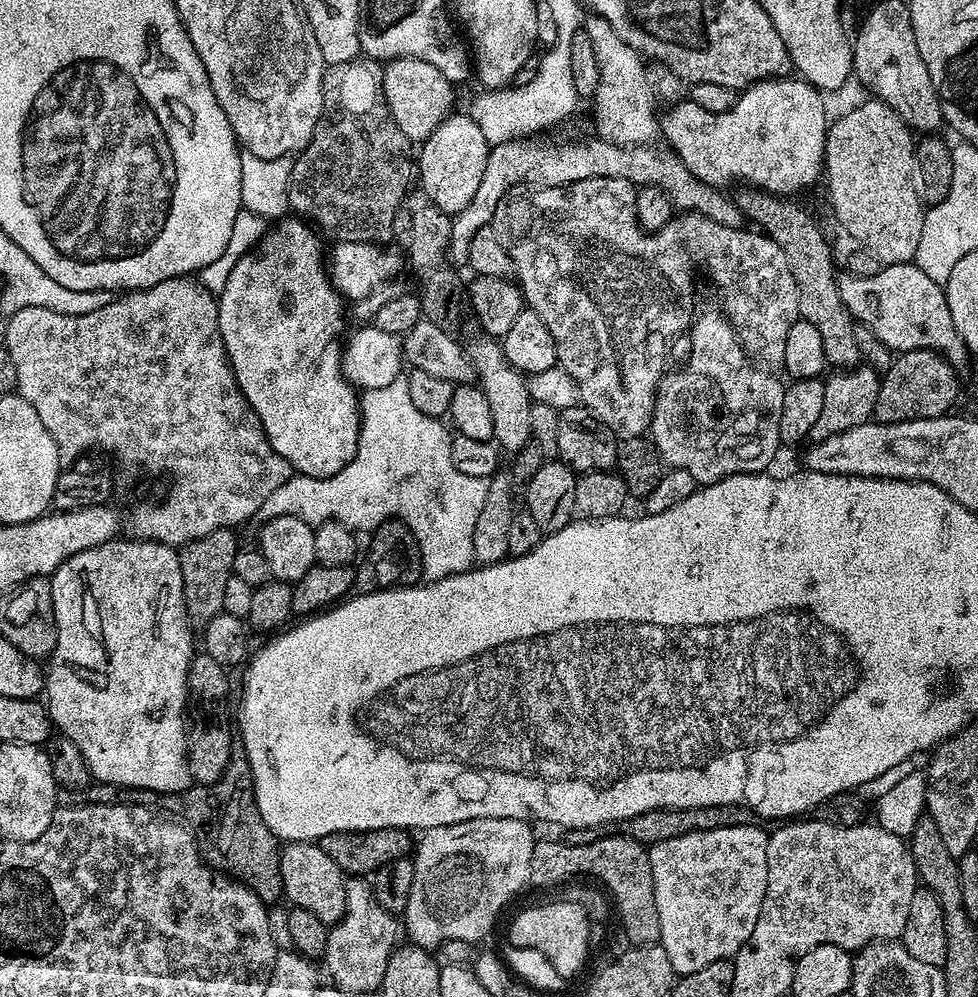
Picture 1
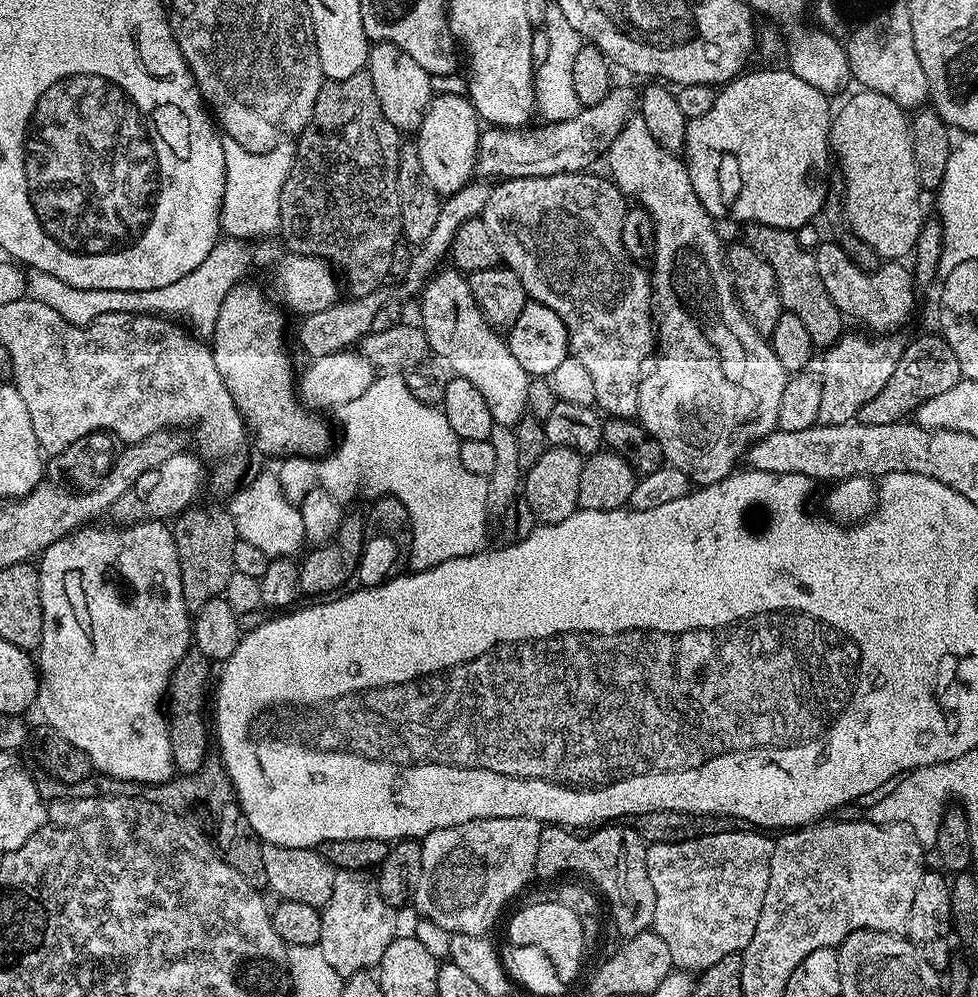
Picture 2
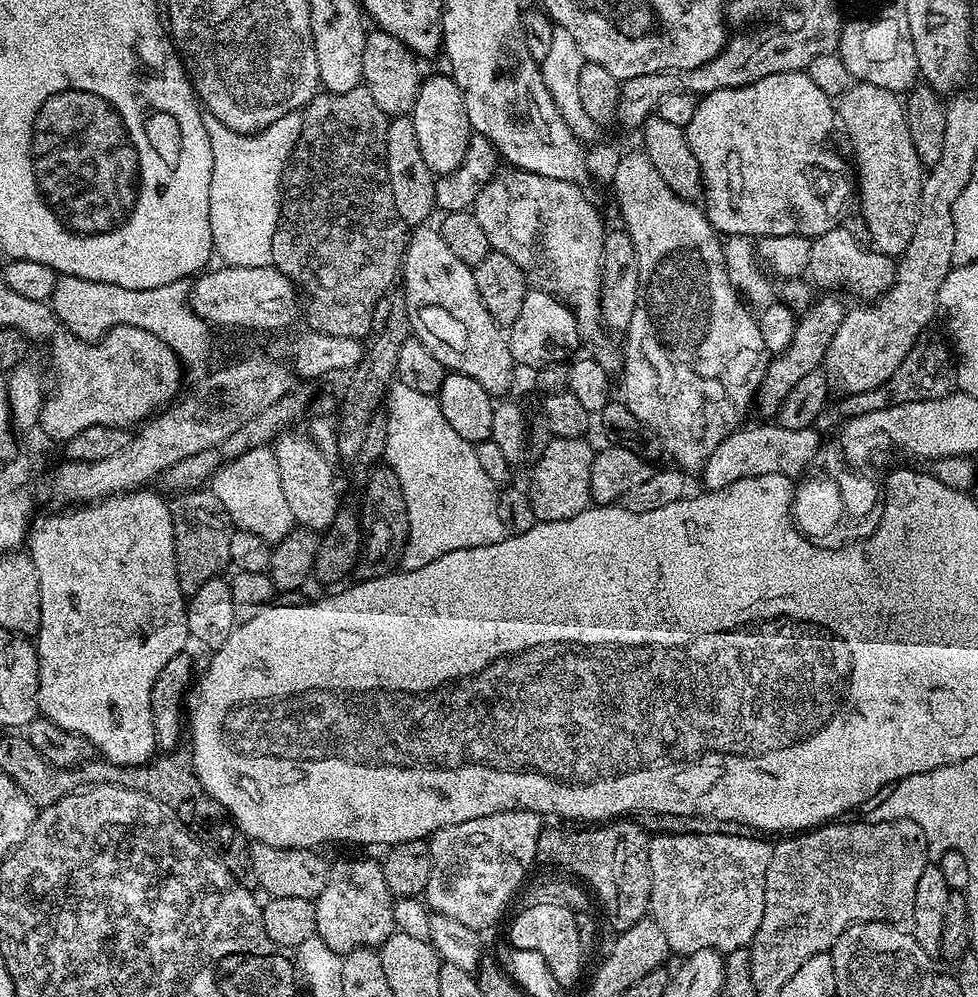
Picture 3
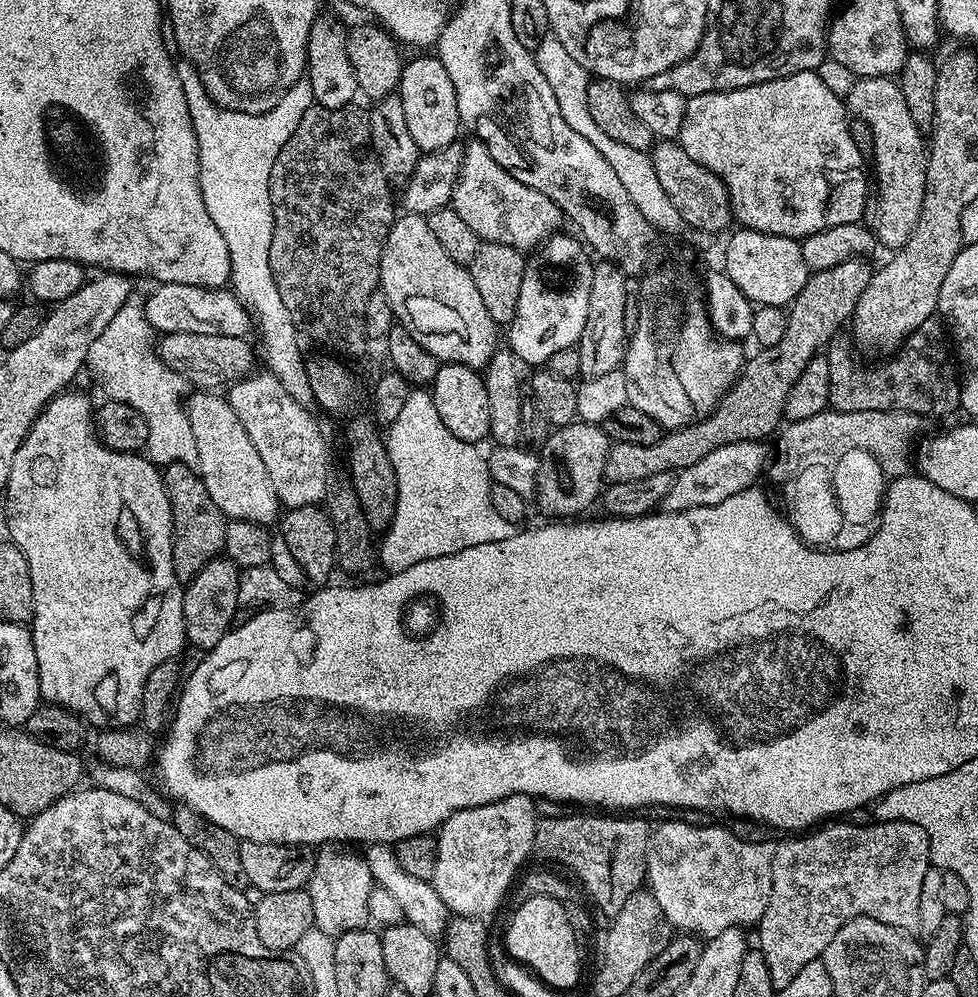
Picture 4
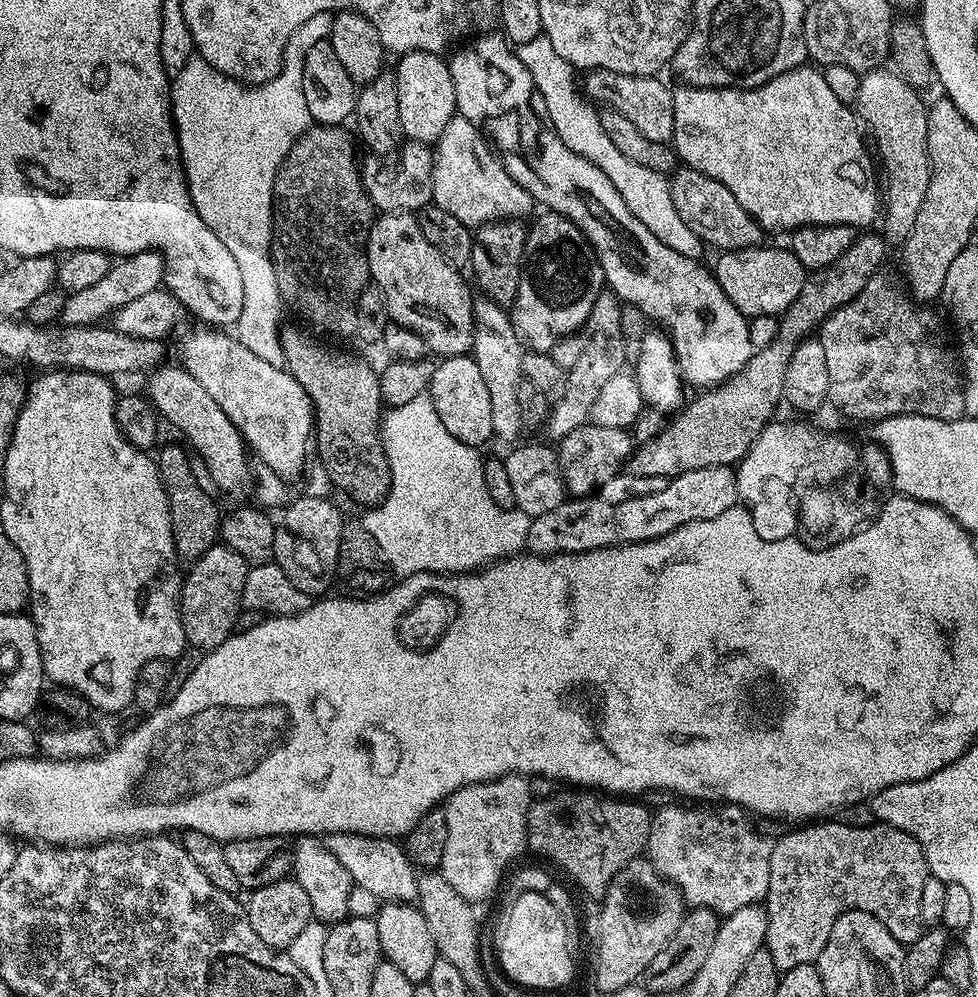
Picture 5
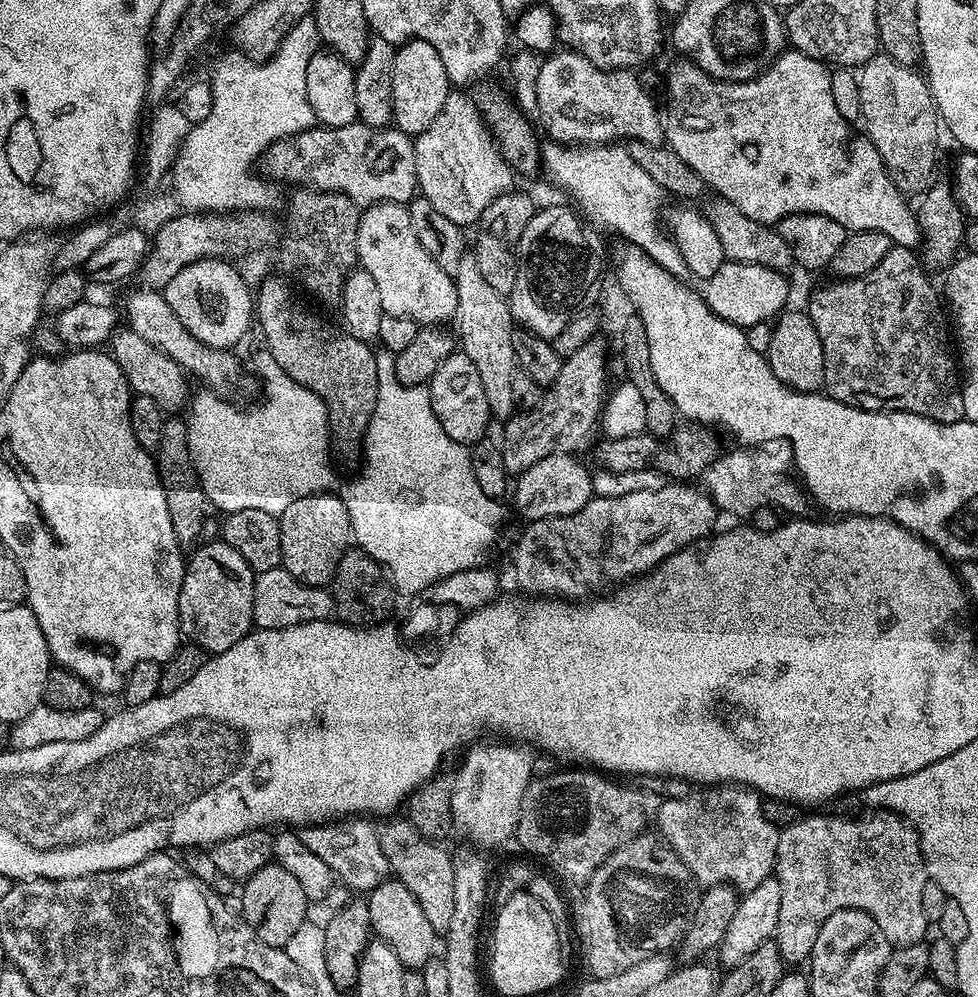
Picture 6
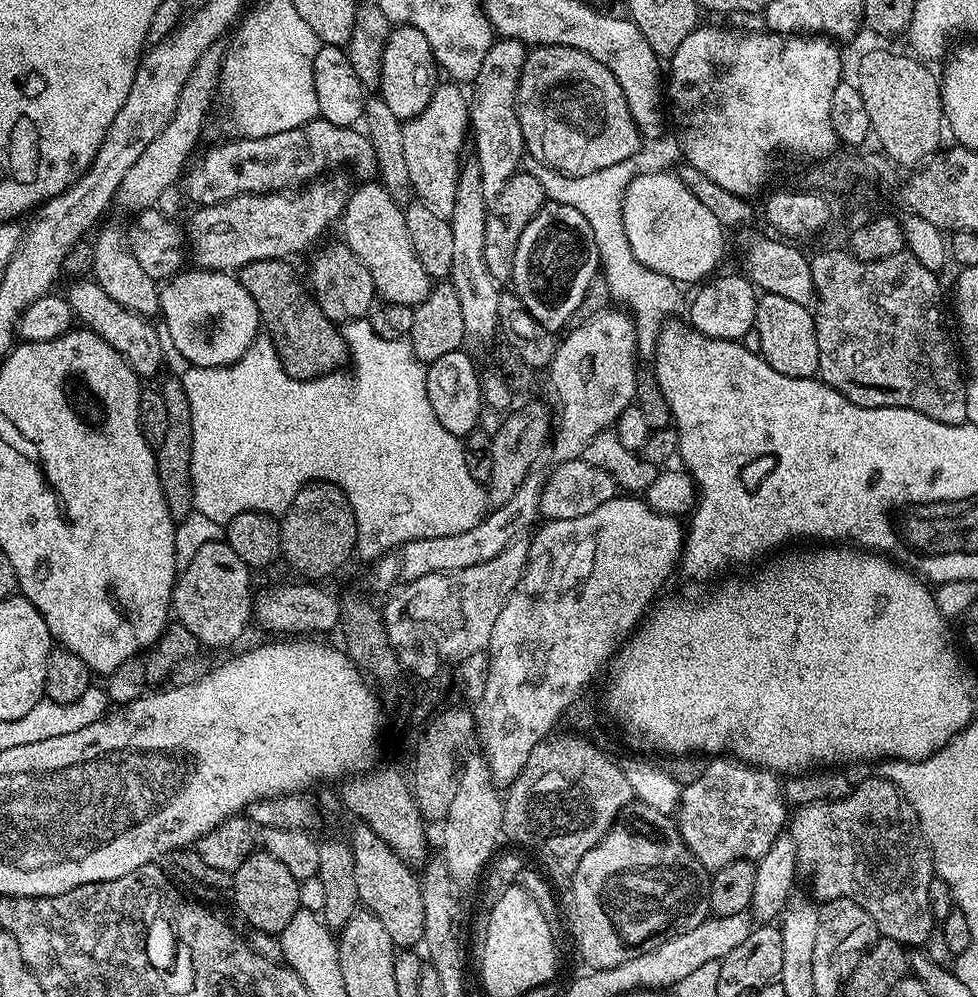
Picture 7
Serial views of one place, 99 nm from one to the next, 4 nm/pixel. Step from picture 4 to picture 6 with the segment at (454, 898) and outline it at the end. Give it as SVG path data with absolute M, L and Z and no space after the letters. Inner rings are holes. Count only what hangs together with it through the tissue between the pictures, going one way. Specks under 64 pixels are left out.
M516 742L480 743L463 753L464 765L452 780L452 822L476 844L504 844L515 837L522 794L534 778L533 753Z

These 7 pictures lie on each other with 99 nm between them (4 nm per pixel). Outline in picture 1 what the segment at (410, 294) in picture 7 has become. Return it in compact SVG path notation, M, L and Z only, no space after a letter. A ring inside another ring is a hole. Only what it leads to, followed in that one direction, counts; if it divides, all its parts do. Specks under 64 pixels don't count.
M476 334L469 344L467 342L466 351L476 372L478 386L486 394L486 402L490 402L490 415L494 421L492 440L505 453L508 451L508 454L515 454L532 439L530 406L533 403L528 393L527 381L517 368L510 366L510 362L504 356L503 347L491 336Z

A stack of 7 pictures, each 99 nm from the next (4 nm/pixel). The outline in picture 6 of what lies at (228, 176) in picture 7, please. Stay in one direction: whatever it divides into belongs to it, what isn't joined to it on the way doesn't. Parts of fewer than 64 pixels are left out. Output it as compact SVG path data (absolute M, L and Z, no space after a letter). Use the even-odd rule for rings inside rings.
M359 122L337 128L313 126L305 132L287 136L284 140L270 145L262 157L263 164L265 172L263 175L269 181L281 180L284 184L296 184L292 186L313 192L341 192L361 209L368 208L372 204L407 205L418 192L416 145L413 137L401 132L395 126L371 128Z

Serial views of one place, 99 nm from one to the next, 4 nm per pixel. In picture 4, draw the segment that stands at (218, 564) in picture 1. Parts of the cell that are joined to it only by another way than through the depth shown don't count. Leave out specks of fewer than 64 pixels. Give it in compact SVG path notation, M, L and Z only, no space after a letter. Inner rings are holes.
M170 464L163 469L162 475L172 511L174 574L181 582L187 582L194 579L206 562L217 559L223 553L229 519L222 510L218 510L218 506L214 506L214 498L210 498L197 469Z

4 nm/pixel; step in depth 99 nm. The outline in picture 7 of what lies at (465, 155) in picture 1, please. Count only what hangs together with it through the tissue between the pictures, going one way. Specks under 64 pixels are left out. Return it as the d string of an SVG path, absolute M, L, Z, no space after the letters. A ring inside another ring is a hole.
M409 24L393 27L392 33L386 38L386 50L382 54L382 74L378 85L378 95L390 106L391 113L396 114L400 121L413 120L430 102L438 83L438 65L432 56L430 42L426 42L426 34Z

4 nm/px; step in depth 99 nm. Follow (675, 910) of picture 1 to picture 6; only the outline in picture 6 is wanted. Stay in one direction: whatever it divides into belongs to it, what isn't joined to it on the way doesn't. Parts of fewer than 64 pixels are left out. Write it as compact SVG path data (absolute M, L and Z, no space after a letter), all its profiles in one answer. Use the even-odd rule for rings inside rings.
M742 784L704 786L693 792L696 792L693 796L683 794L673 800L661 799L658 804L660 809L656 812L659 835L676 851L678 858L686 862L692 877L704 886L731 884L741 894L754 890L758 882L769 879L776 866L780 829L766 818L760 793Z

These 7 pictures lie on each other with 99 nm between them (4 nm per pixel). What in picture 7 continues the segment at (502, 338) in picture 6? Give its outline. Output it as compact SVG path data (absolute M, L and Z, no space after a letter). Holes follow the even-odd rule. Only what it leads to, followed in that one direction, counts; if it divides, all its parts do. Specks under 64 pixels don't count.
M468 162L461 167L460 176L456 180L456 205L450 217L454 234L454 262L450 283L458 294L458 302L462 305L462 322L466 322L466 330L473 337L497 335L500 328L498 316L498 298L501 285L490 274L486 267L486 218L489 201L482 194L482 178L478 166Z

